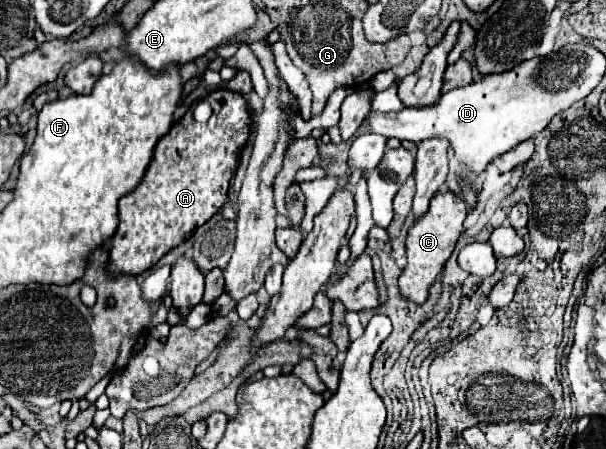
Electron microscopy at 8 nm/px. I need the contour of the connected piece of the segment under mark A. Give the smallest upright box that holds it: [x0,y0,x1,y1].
[110,89,252,275]

